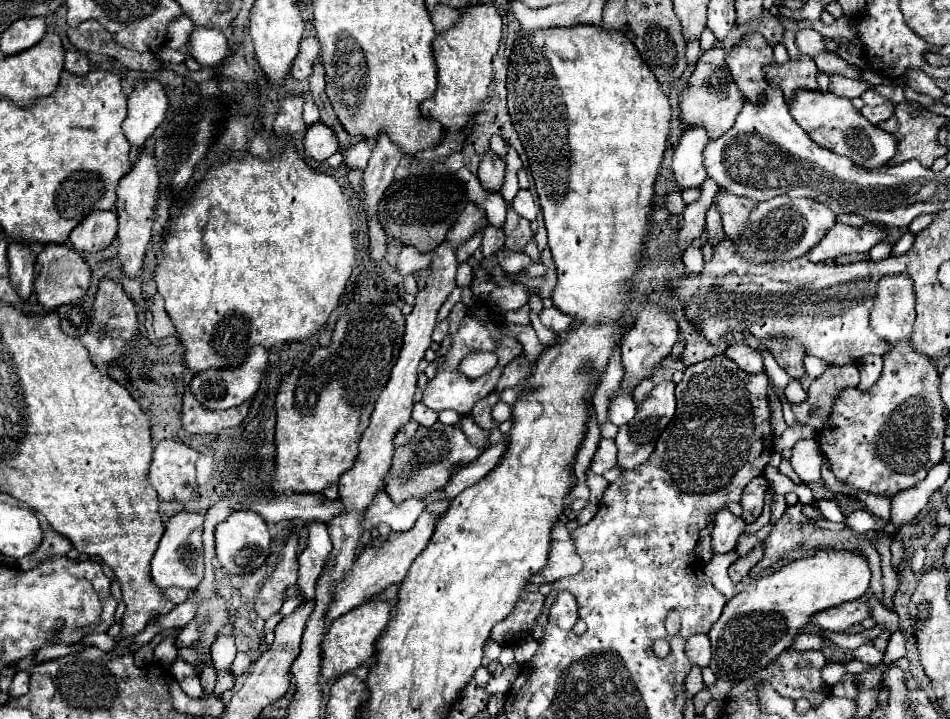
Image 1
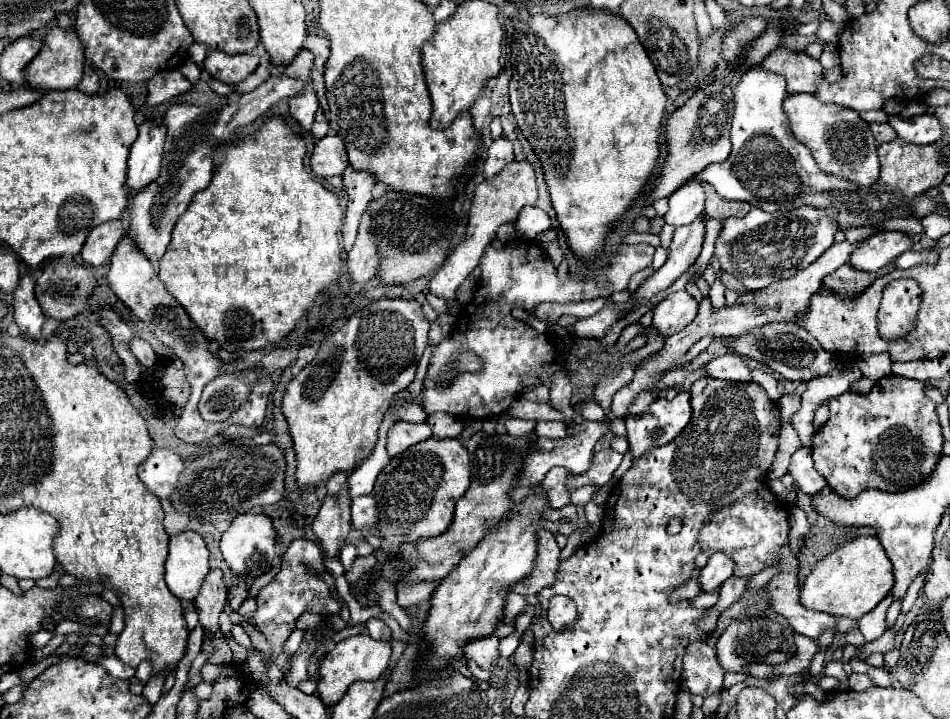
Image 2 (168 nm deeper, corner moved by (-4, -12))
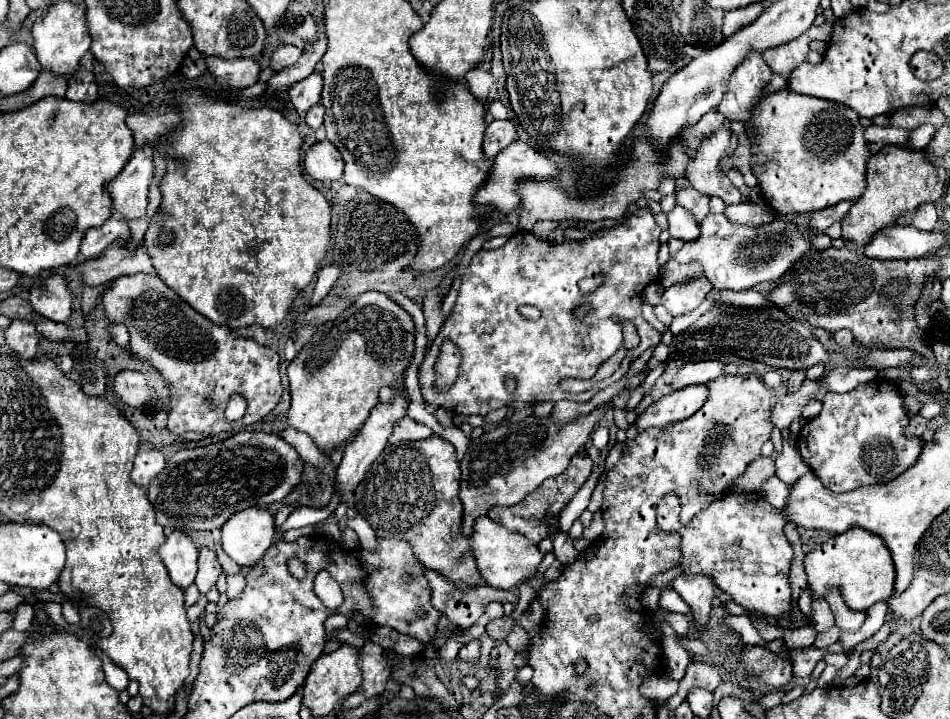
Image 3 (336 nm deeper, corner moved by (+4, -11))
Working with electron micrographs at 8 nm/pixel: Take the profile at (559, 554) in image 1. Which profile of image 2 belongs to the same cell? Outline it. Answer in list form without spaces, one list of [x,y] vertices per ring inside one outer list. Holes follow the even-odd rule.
[[[541,530],[539,532],[537,568],[533,570],[533,576],[529,576],[529,580],[515,584],[511,588],[511,592],[529,596],[529,594],[539,594],[543,588],[553,586],[553,582],[557,580],[557,570],[559,570],[559,554],[561,554],[561,550],[557,546],[555,536],[547,530]]]

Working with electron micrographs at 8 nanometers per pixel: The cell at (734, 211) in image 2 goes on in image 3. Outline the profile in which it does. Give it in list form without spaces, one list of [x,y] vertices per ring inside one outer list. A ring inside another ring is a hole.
[[[725,125],[715,129],[701,143],[701,147],[697,149],[695,159],[687,165],[685,177],[689,179],[689,183],[697,191],[701,191],[701,193],[705,193],[709,197],[717,195],[727,205],[733,205],[733,203],[741,203],[743,195],[729,181],[729,177],[721,175],[721,171],[719,171],[719,159],[725,155],[725,151],[729,147],[729,137],[731,137],[731,131]]]

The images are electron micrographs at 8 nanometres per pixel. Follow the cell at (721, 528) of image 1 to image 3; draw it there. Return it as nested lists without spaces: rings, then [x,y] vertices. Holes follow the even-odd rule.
[[[677,575],[671,581],[671,587],[685,599],[685,603],[691,607],[695,627],[703,631],[711,617],[711,601],[715,597],[715,587],[711,579],[705,579],[703,575]]]

